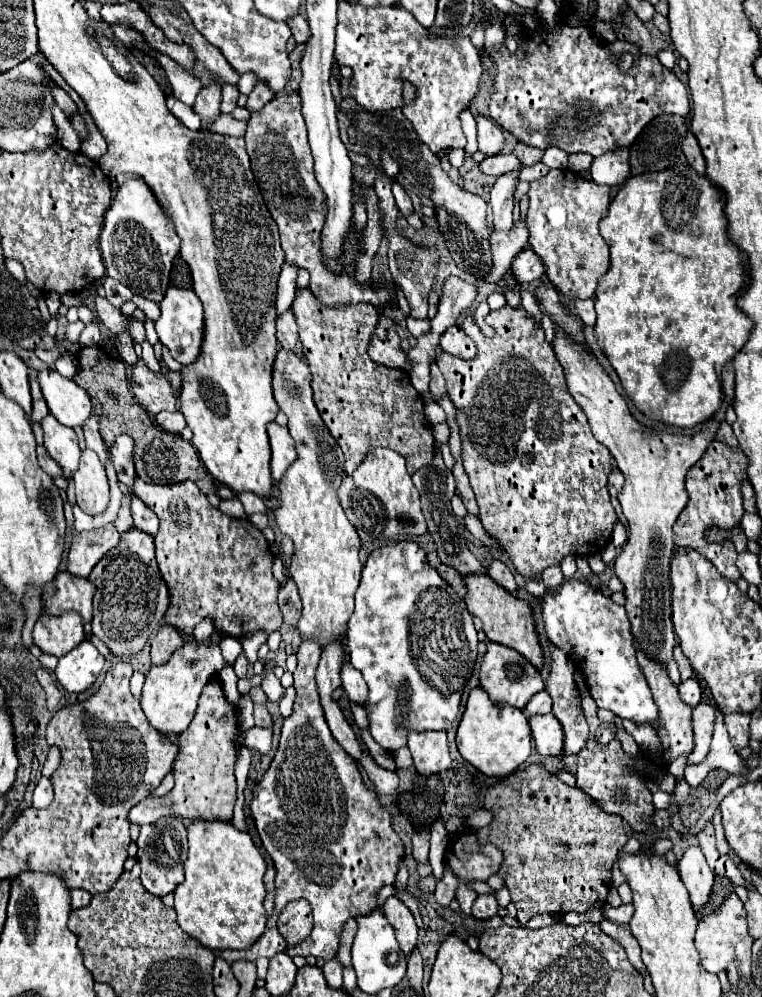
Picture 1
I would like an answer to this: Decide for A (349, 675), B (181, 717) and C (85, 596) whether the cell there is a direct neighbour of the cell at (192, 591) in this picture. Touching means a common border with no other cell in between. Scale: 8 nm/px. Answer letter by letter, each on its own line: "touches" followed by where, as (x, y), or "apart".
A: apart
B: touches (219, 629)
C: apart

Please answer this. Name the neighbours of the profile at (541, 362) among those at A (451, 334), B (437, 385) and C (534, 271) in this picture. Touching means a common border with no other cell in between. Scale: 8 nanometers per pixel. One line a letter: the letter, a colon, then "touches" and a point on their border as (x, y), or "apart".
A: touches (472, 342)
B: touches (442, 374)
C: apart

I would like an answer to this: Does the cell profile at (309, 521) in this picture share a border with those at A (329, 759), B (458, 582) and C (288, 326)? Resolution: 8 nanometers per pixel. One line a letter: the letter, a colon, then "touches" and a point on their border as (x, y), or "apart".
A: touches (315, 639)
B: apart
C: touches (293, 353)

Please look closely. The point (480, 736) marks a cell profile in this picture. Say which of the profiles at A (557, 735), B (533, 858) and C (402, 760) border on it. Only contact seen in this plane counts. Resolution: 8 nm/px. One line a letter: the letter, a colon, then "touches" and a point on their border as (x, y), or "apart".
A: touches (530, 731)
B: touches (508, 773)
C: apart

